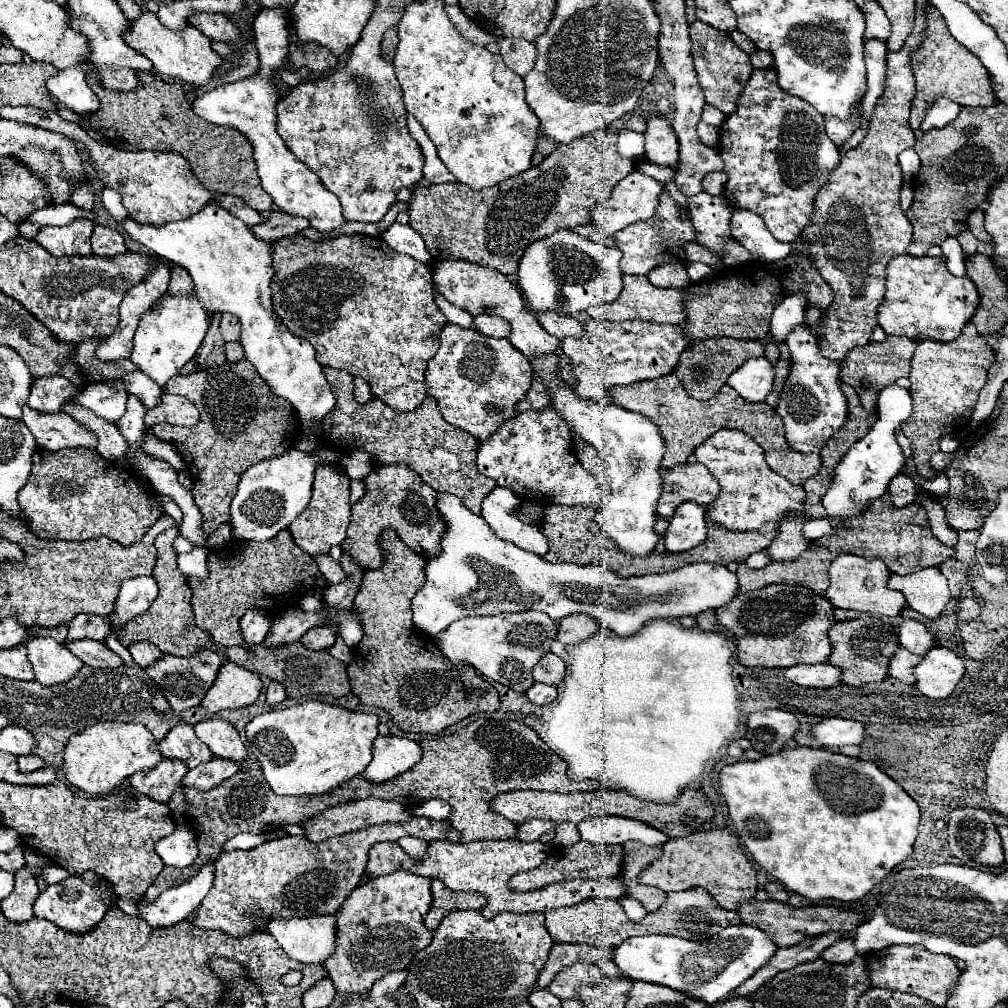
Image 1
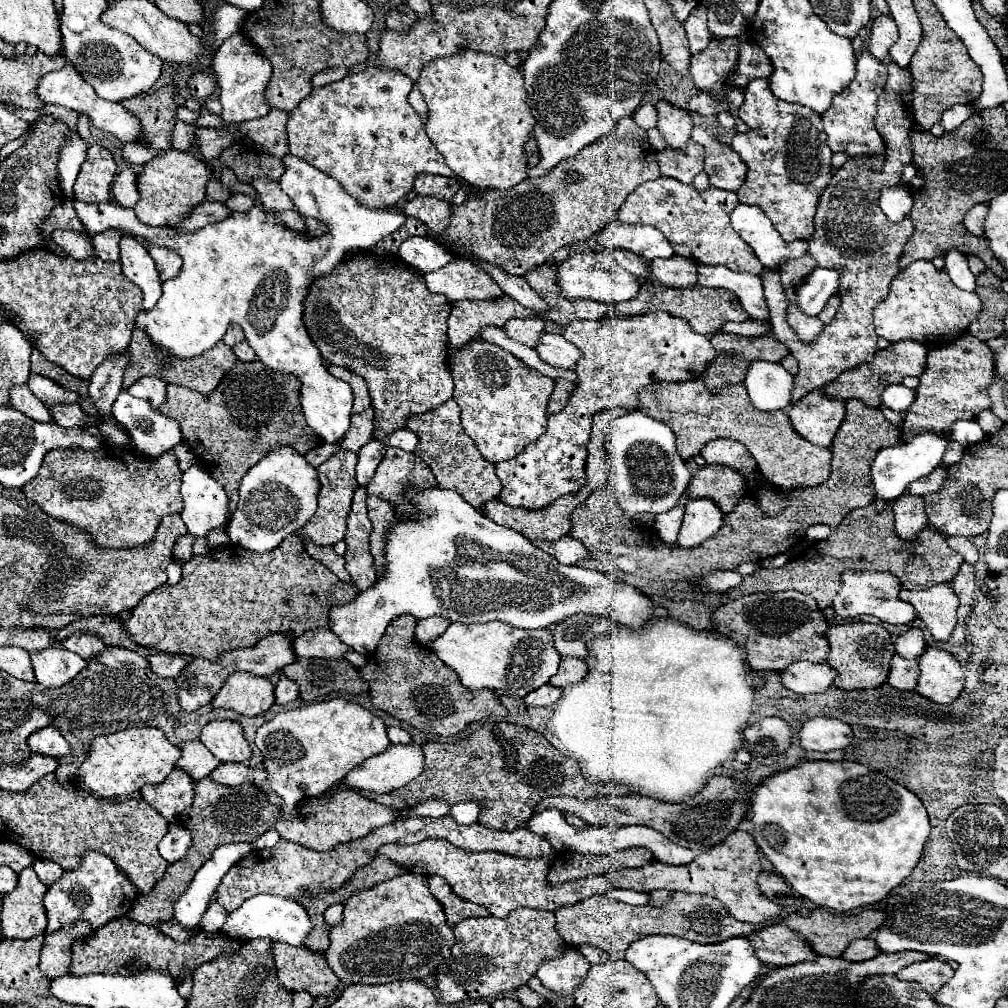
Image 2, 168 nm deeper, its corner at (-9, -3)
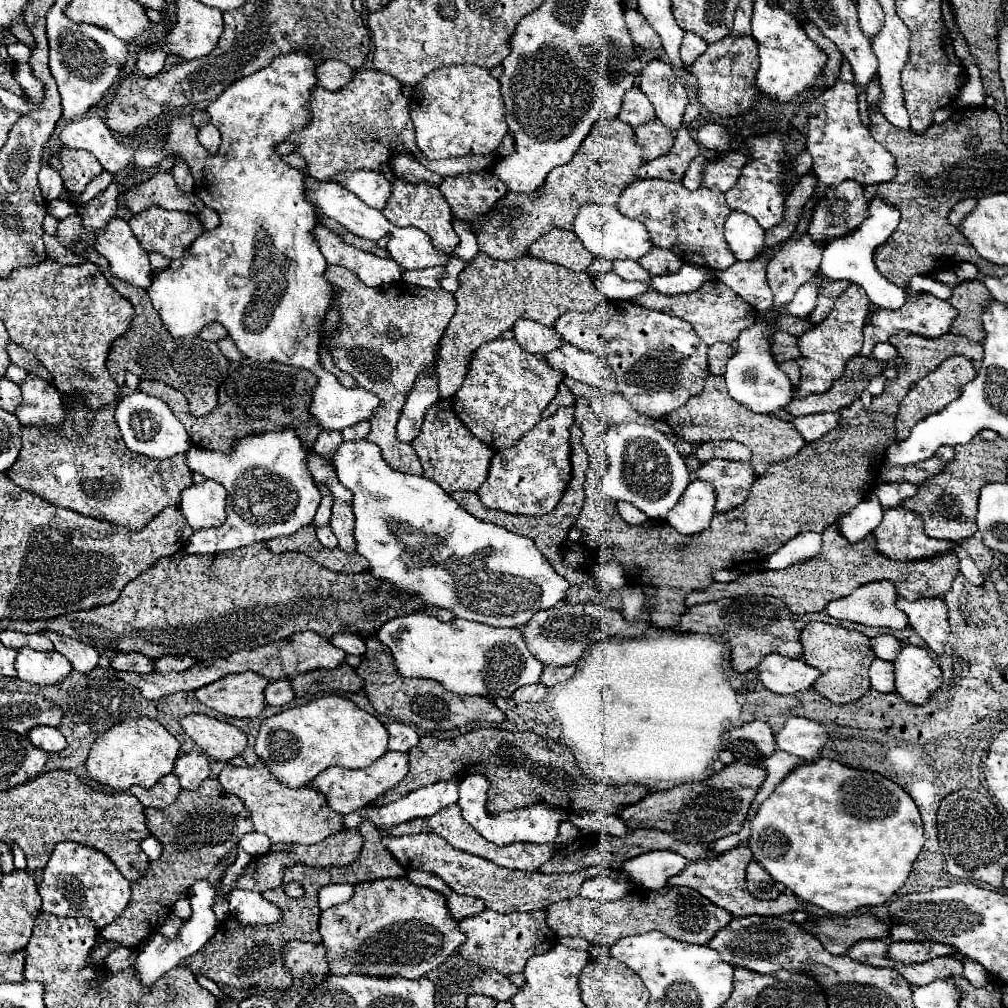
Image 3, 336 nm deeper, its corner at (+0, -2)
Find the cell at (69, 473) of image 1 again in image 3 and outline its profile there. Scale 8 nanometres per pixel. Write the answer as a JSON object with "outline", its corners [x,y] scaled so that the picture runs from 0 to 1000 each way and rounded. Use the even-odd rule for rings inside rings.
{"outline":[[[62,392],[65,410],[62,422],[54,426],[44,422],[22,424],[22,447],[18,457],[10,463],[8,473],[16,481],[34,487],[58,503],[123,521],[133,527],[141,525],[163,503],[177,501],[179,487],[190,479],[185,451],[157,457],[129,449],[113,418],[113,402],[117,402],[117,396],[93,410],[87,406],[83,392]]]}

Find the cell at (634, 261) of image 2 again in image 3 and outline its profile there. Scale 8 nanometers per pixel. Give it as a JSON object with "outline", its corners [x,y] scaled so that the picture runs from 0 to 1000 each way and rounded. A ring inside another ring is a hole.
{"outline":[[[609,259],[609,271],[619,279],[645,279],[647,273],[633,265],[631,259]]]}

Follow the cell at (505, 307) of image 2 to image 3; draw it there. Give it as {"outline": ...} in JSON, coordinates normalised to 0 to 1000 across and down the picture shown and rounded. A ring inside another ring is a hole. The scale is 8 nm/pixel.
{"outline":[[[476,249],[470,259],[458,269],[456,287],[450,291],[450,297],[452,311],[437,336],[437,356],[433,362],[438,396],[446,396],[454,388],[464,372],[464,362],[470,348],[478,340],[496,336],[502,328],[508,328],[512,316],[528,316],[542,324],[548,324],[558,311],[589,309],[589,305],[601,295],[597,293],[597,289],[593,289],[593,285],[589,285],[589,277],[583,271],[562,269],[560,265],[538,261],[530,255],[492,259]]]}

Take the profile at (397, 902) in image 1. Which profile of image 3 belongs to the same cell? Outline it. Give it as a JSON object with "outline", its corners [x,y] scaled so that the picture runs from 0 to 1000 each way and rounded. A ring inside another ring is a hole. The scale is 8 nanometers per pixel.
{"outline":[[[403,870],[355,876],[351,890],[317,908],[317,928],[325,941],[325,957],[331,967],[397,967],[415,971],[437,959],[462,932],[448,912],[442,890],[415,880]]]}

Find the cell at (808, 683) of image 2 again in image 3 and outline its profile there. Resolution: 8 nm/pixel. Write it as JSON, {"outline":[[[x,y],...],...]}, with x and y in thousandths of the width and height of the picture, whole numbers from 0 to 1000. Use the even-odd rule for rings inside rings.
{"outline":[[[768,648],[760,650],[750,666],[760,684],[776,689],[800,686],[813,672],[813,666],[800,660],[796,654],[784,654]]]}

